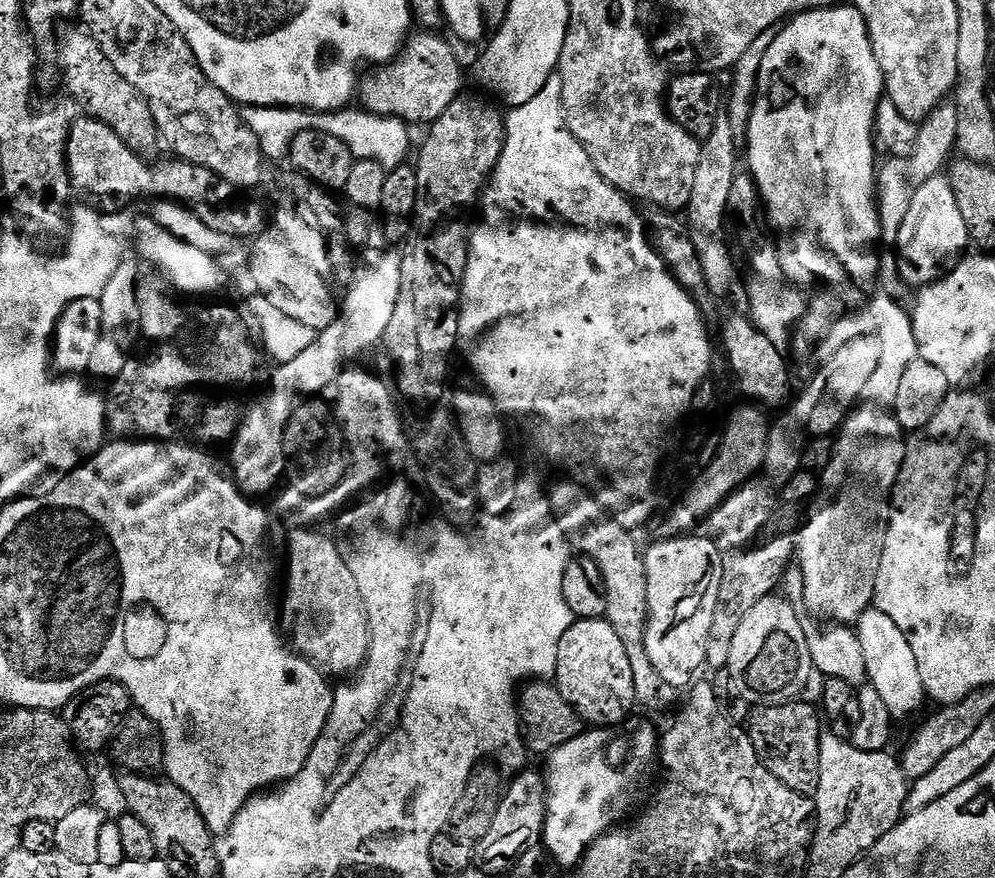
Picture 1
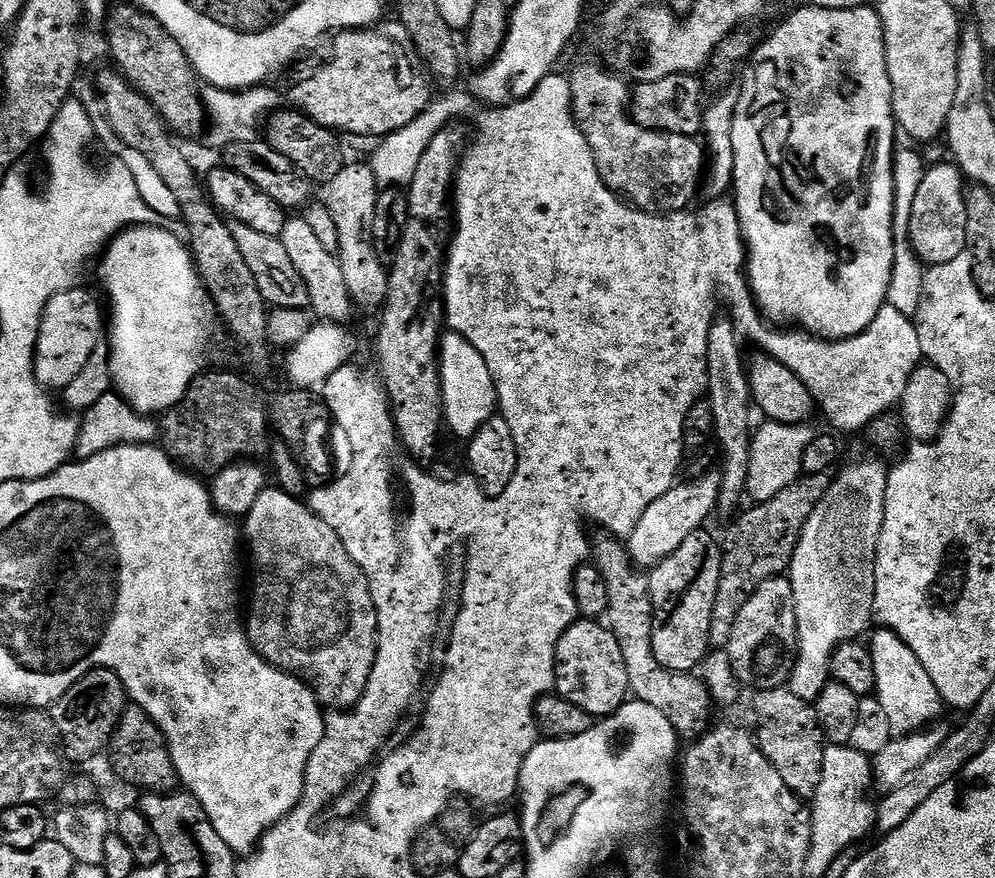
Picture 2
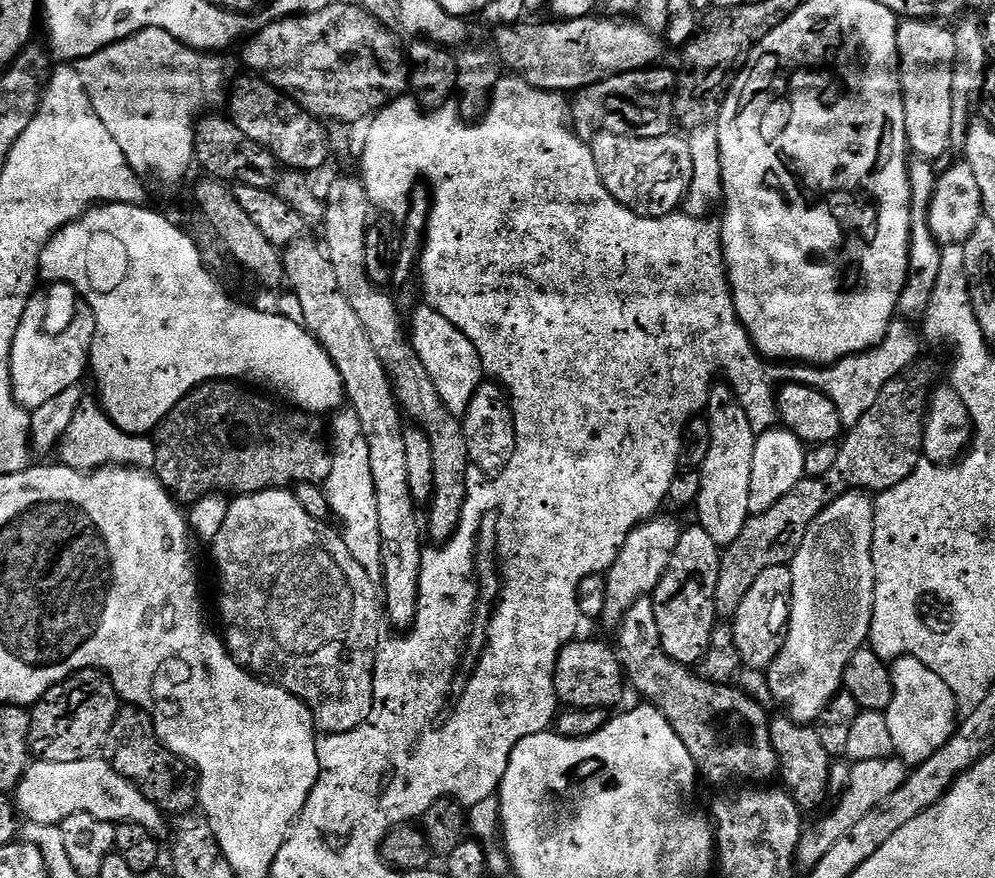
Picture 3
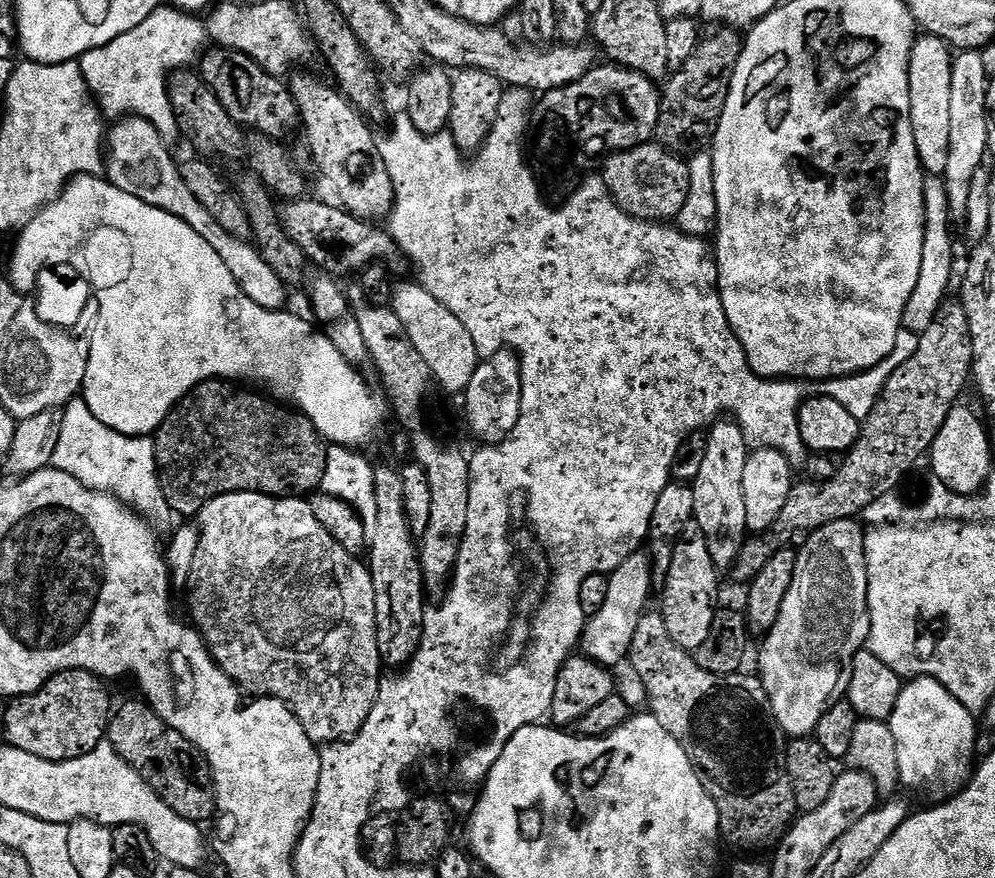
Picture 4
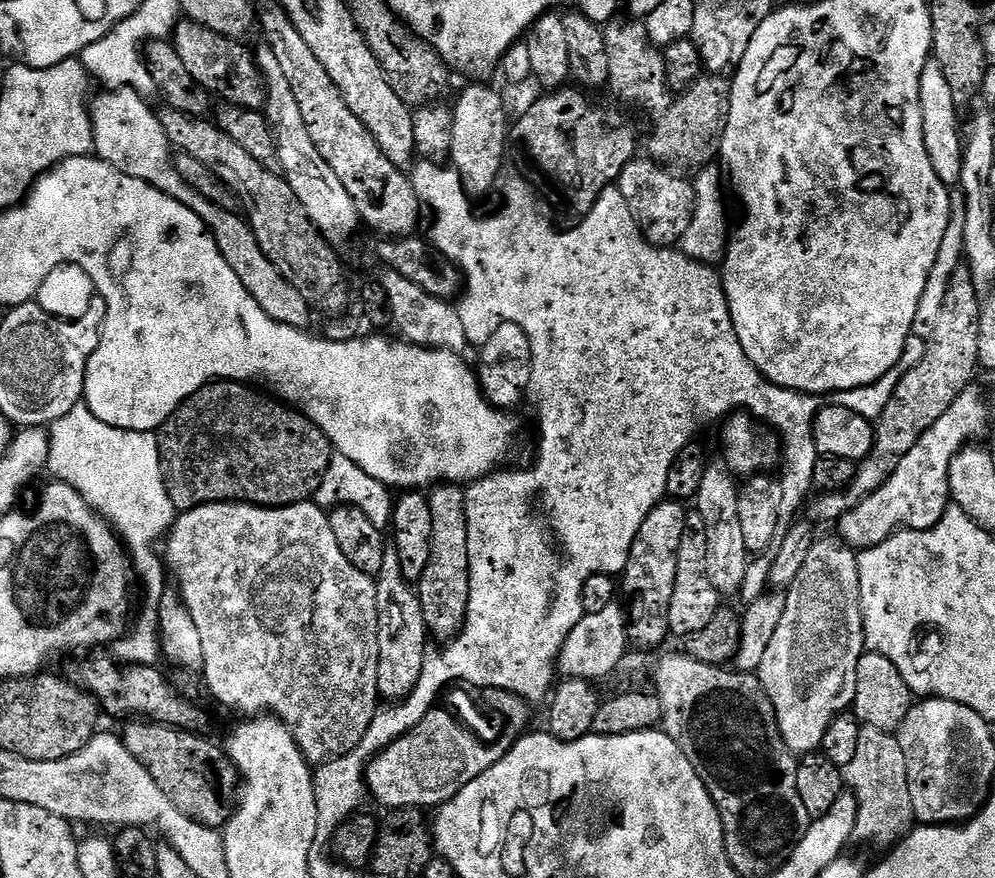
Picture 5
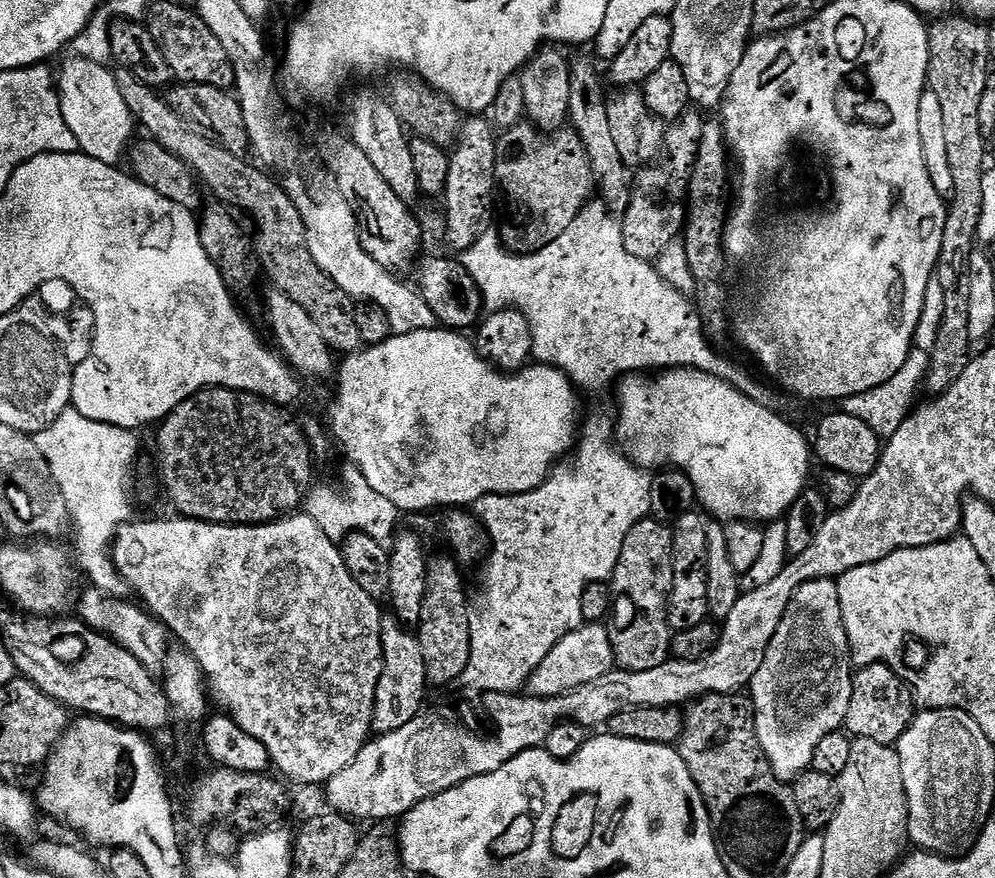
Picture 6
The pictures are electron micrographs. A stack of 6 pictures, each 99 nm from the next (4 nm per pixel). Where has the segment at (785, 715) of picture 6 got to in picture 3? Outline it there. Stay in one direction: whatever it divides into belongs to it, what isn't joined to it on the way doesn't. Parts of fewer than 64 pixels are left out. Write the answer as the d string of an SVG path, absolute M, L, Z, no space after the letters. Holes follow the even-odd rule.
M857 490L840 496L806 530L802 546L792 559L792 613L788 619L788 633L778 658L766 669L768 688L781 704L783 711L800 724L815 725L822 710L844 687L844 675L850 658L869 643L872 635L872 615L876 597L876 575L872 543L874 542L874 514L876 505L871 495Z

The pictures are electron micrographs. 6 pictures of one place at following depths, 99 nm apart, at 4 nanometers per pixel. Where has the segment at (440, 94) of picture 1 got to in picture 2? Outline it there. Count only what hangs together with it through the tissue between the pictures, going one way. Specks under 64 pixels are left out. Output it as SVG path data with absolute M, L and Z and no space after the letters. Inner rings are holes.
M392 18L392 20L385 19L383 22L377 23L375 26L367 27L352 27L347 30L341 31L340 36L332 44L332 57L328 60L328 65L325 68L320 68L317 72L312 72L304 81L300 84L300 104L304 115L316 120L322 126L333 130L341 130L345 128L348 132L373 132L376 138L383 137L385 134L408 124L418 116L418 114L425 111L428 105L432 103L434 99L434 93L432 93L432 83L434 83L433 77L428 71L427 64L424 63L423 58L420 56L420 52L416 49L416 46L410 34L406 30L406 26L400 24L399 19Z

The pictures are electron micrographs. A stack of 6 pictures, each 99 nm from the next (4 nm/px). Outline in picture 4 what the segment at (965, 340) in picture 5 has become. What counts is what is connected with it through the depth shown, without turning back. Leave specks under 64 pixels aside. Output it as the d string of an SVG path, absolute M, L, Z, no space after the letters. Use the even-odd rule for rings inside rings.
M950 304L942 307L930 328L919 335L920 345L914 358L902 362L890 374L890 382L886 382L874 410L861 423L858 442L839 461L836 477L821 484L797 483L770 531L745 539L730 569L730 575L741 586L751 582L776 552L799 549L822 526L859 517L874 502L893 495L896 487L915 470L916 463L931 453L934 438L938 438L942 422L946 422L946 414L957 407L959 400L956 399L969 386L972 374L968 315L963 304Z

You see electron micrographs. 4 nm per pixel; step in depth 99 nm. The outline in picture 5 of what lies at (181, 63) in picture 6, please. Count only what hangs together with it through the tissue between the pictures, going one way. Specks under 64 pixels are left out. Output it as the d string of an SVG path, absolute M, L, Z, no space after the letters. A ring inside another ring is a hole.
M184 18L176 25L170 37L170 43L176 48L183 65L194 81L201 85L213 97L221 96L221 101L239 108L260 110L264 107L266 85L256 67L253 53L243 48L243 43L233 42L229 37L218 34L198 22Z

